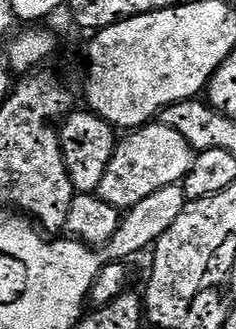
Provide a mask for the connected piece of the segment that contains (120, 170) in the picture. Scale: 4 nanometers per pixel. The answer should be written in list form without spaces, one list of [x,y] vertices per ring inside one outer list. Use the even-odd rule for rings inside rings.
[[[150,122],[141,128],[134,128],[118,139],[110,165],[103,174],[99,195],[115,209],[133,208],[143,202],[143,198],[151,198],[155,190],[181,184],[191,170],[194,155],[194,148],[188,144],[187,139],[170,126]]]

